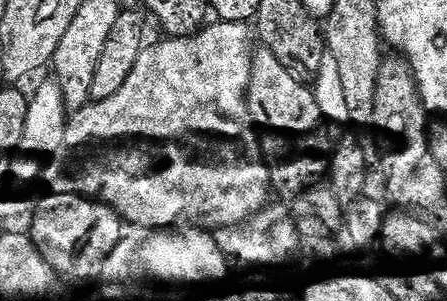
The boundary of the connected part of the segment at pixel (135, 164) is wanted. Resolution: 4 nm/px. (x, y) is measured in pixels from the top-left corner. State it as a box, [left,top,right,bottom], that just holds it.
[41,31,273,230]

